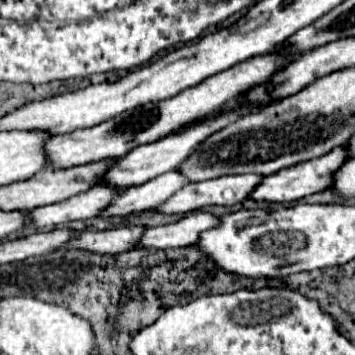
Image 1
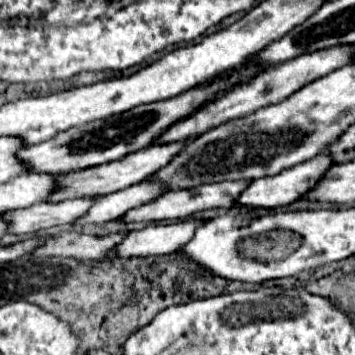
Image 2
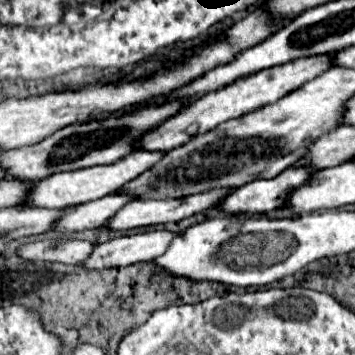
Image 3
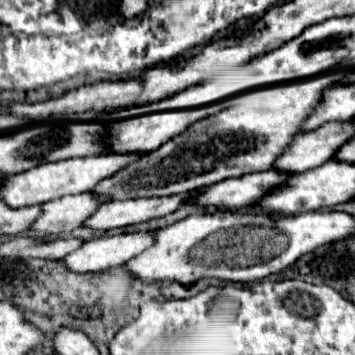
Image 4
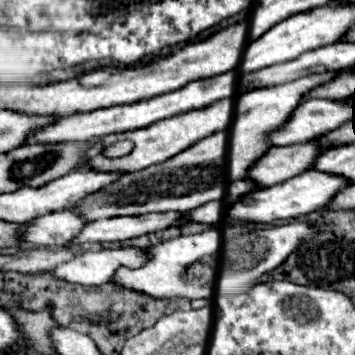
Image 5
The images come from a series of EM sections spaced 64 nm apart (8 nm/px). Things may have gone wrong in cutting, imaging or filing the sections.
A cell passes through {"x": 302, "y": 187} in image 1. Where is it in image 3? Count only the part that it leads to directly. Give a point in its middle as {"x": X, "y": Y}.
{"x": 265, "y": 196}

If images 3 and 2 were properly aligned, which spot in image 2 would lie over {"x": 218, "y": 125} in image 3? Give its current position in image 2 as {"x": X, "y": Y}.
{"x": 218, "y": 125}

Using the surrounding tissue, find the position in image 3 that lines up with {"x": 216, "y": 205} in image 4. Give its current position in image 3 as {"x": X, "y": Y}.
{"x": 219, "y": 215}

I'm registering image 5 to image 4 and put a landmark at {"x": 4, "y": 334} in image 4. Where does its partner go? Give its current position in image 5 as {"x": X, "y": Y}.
{"x": 16, "y": 342}

